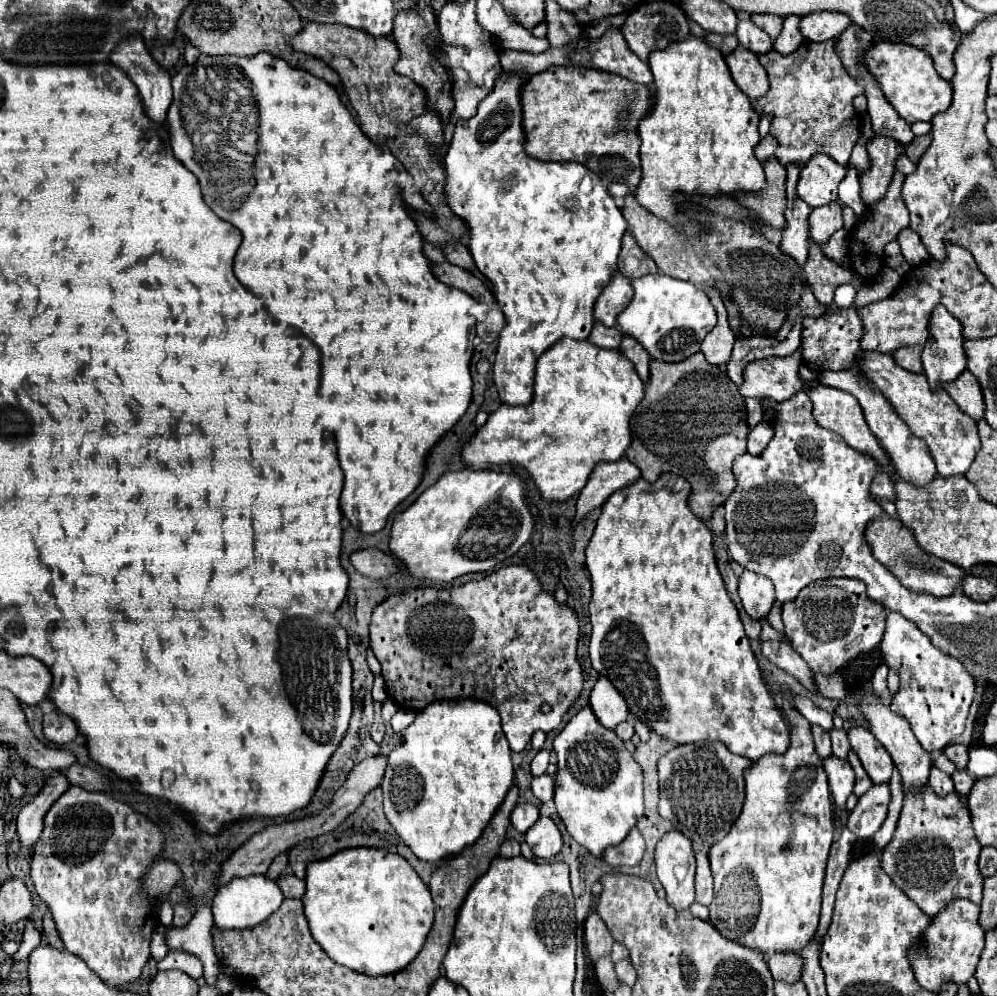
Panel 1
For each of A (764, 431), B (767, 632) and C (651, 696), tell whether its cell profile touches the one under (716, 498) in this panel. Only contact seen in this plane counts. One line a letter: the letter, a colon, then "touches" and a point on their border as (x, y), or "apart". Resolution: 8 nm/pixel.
A: touches (746, 440)
B: apart
C: touches (690, 492)

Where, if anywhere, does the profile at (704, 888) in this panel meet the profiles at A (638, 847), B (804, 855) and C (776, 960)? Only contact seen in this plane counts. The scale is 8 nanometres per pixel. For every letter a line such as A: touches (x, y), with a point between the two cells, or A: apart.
A: apart
B: touches (712, 878)
C: apart

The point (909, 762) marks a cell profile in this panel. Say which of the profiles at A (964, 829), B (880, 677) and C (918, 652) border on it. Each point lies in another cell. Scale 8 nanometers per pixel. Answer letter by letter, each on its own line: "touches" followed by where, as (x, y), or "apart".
A: touches (916, 790)
B: touches (879, 698)
C: touches (910, 729)

